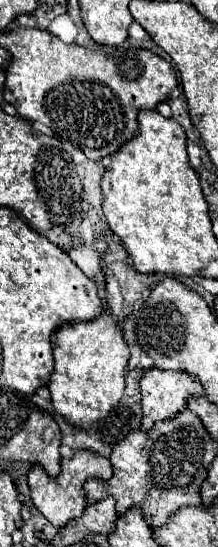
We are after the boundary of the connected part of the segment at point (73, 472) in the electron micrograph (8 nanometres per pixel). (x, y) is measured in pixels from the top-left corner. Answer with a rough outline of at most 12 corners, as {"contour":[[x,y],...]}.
{"contour":[[75,451],[49,477],[35,465],[31,499],[55,527],[85,511],[83,483],[107,481],[111,461]]}

